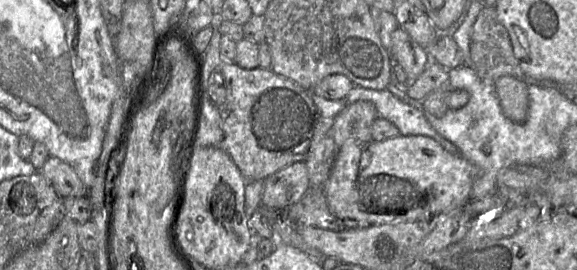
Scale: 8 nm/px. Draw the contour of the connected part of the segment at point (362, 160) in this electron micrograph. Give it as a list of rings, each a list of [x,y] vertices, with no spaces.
[[[399,135],[367,144],[347,140],[336,155],[324,186],[324,195],[331,212],[338,219],[343,219],[345,228],[367,228],[437,217],[462,208],[471,198],[472,185],[476,177],[477,169],[470,161],[462,155],[449,153],[429,136]]]

